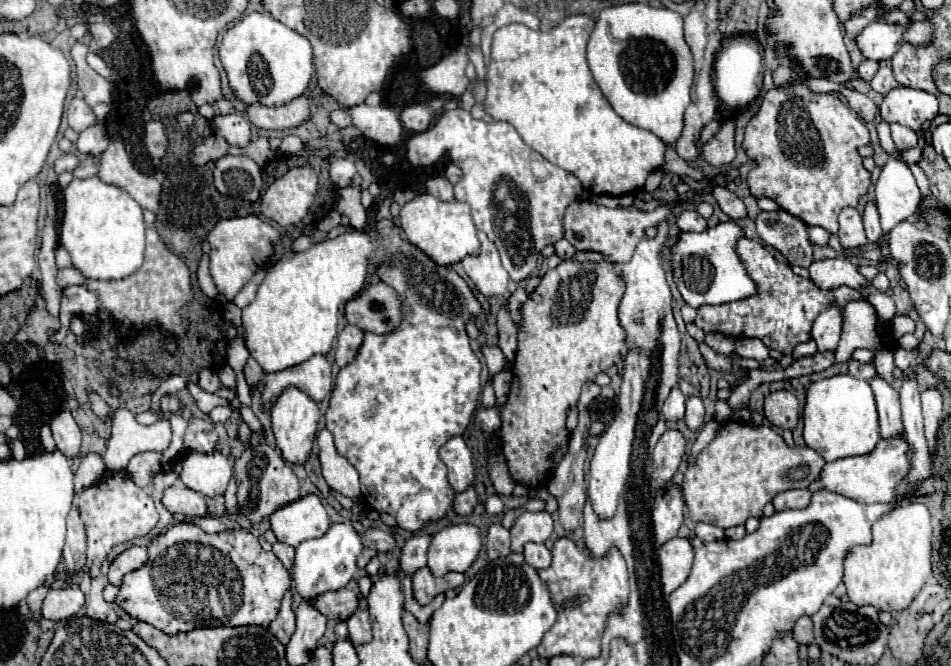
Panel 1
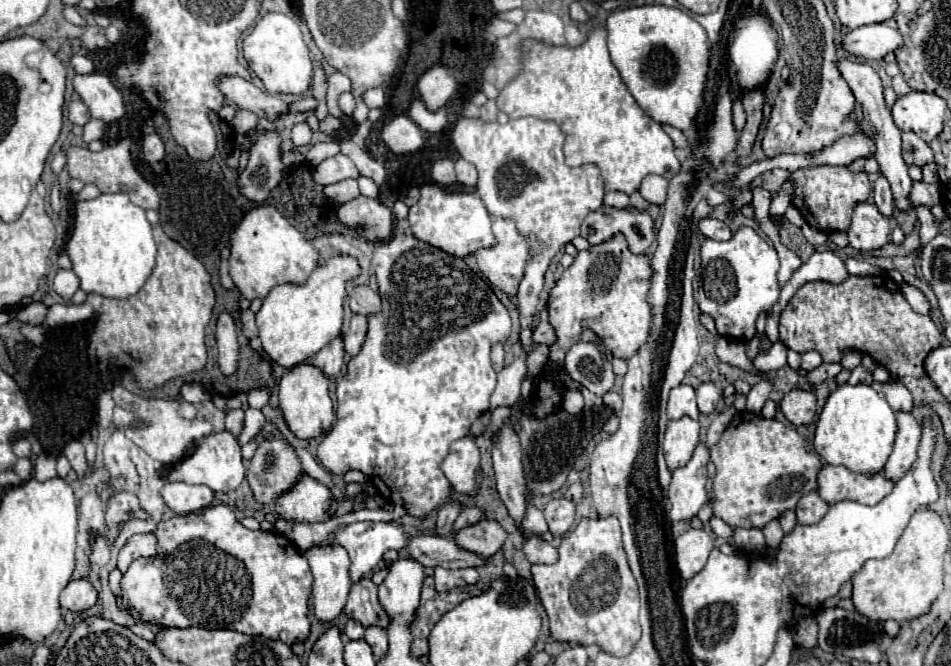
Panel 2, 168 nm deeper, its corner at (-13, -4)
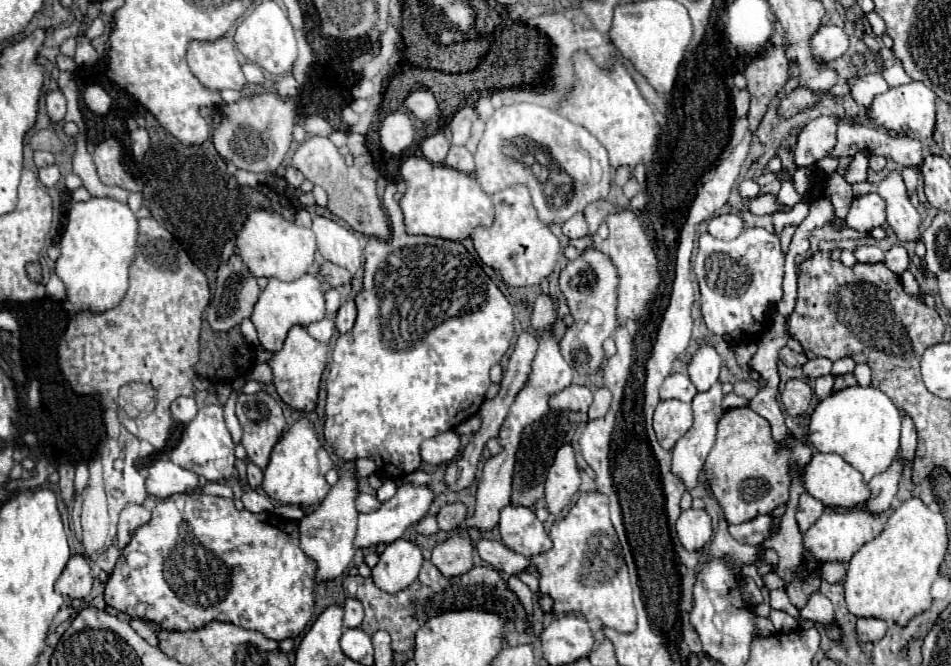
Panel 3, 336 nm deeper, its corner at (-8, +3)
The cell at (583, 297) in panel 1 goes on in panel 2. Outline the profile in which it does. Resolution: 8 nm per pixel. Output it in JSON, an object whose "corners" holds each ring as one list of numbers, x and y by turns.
{"corners":[[614,236,614,240,608,240,606,244,590,246,588,250,578,252,574,264,564,270,560,280,550,290,550,324,554,326,556,342,550,346,548,354,550,372,538,376,534,382,534,418,544,420,546,416,556,414,560,408,564,400,564,388,558,384,558,374,564,370,566,352,580,342,584,328,594,330,612,350,612,354,622,360,628,360,646,344,652,320,650,306,646,302,650,276,650,260,644,254,632,254,622,236]]}

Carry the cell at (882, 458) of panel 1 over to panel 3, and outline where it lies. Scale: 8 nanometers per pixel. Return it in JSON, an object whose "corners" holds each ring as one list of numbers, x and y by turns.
{"corners":[[813,453,811,461,801,467,803,473,803,485,809,495,819,499,823,505,843,505,843,507,853,507,859,503,865,503,869,499,869,489,863,483,861,473,851,467,841,455,835,453]]}

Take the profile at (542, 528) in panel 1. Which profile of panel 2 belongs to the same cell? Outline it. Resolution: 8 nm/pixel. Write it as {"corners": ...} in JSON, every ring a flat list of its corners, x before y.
{"corners":[[566,498,550,500,544,508,544,518,552,536,562,536,570,530,574,522,574,504]]}

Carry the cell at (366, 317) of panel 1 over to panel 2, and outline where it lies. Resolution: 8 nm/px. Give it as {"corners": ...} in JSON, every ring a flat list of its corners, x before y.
{"corners":[[356,286,354,290,350,290,350,310,354,314,372,316,378,314,380,308,382,308,380,294,370,286]]}

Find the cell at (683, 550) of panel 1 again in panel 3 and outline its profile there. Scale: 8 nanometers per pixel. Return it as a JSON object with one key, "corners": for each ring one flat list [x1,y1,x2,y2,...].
{"corners":[[691,507,687,511,681,511,681,517,677,519,677,535,685,549,703,549,713,535,711,517,707,509]]}

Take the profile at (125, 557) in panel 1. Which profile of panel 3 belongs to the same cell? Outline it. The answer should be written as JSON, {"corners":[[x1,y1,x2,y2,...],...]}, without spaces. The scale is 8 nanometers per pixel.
{"corners":[[127,505,123,511,121,511,121,517,119,517,119,533,117,533,117,547,123,549,129,539,131,539,131,533,133,529,137,529,139,525,145,525,151,517,151,511,145,507,145,505]]}

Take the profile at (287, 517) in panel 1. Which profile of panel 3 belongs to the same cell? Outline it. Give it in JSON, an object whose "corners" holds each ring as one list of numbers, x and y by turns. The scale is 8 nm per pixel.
{"corners":[[301,417,297,419,291,427,287,427,281,435,281,439,275,443,271,451,271,459,267,467,263,469,263,489,265,493,283,505,299,505,299,507,309,507,309,505,319,505,325,495,329,493,329,483,325,481,325,473,333,469,333,457,325,449,323,441,319,439,315,425,307,419]]}

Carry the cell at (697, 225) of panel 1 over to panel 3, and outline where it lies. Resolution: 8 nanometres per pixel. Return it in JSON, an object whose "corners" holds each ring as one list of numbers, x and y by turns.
{"corners":[[729,213,729,215,717,215,717,217,713,217,709,221,709,233,713,237,717,237,717,239,729,241,729,239,739,237,743,231,745,231,743,219,739,215,733,215,733,213]]}

